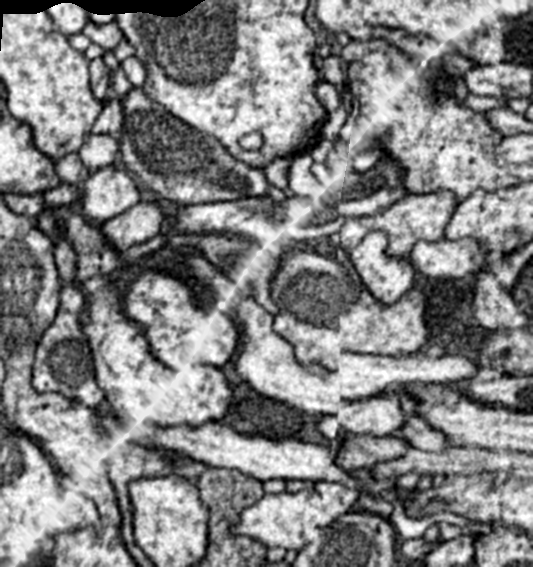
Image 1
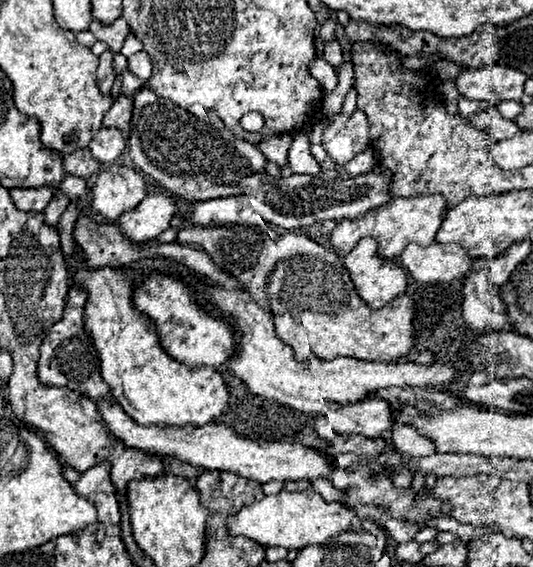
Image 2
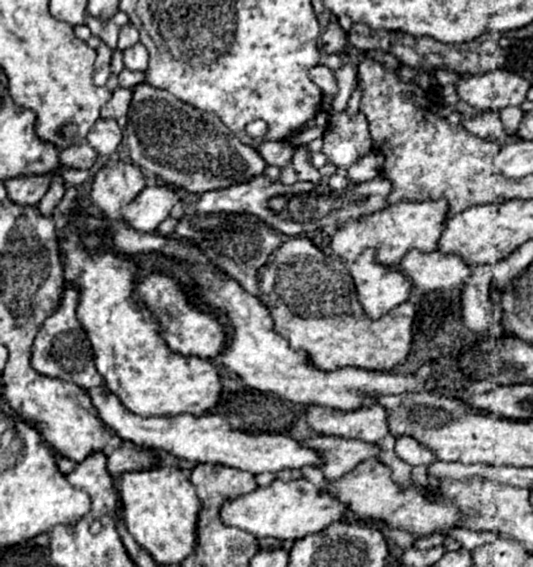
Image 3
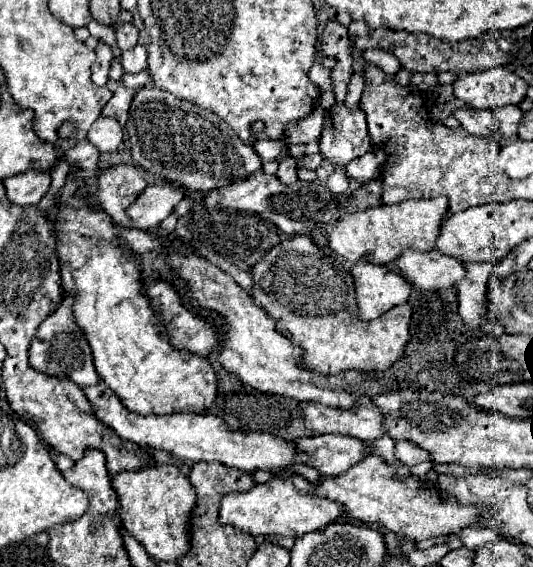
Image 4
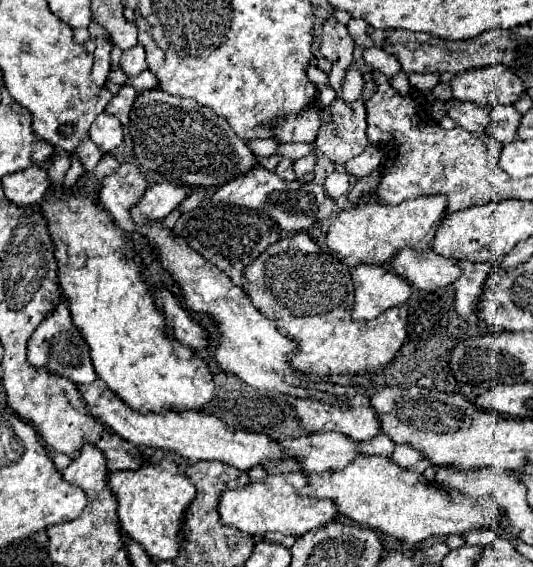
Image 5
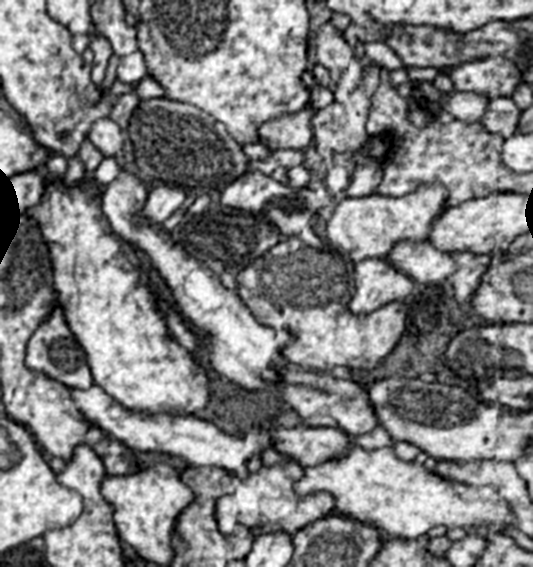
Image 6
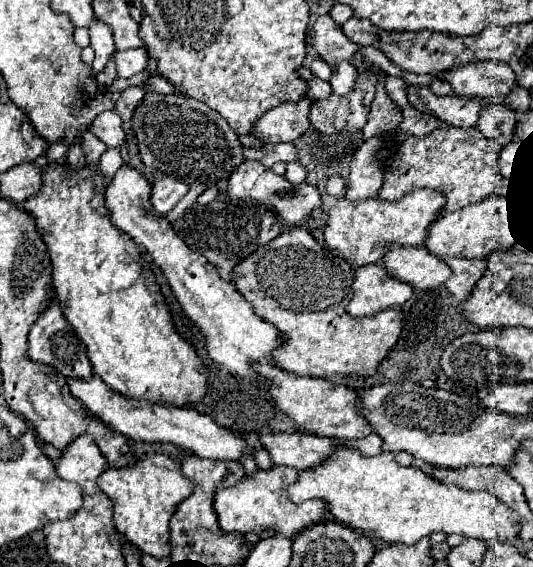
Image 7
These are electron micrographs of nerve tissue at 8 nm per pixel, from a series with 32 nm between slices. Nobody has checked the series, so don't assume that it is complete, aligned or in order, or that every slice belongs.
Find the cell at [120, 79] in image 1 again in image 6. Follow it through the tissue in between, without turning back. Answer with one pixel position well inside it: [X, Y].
[147, 88]

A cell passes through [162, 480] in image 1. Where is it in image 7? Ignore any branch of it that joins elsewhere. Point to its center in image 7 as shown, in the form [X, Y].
[146, 497]

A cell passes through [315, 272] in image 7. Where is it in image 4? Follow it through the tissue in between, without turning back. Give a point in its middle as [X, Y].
[312, 297]

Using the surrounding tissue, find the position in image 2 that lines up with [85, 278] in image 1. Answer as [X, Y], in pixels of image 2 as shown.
[93, 273]

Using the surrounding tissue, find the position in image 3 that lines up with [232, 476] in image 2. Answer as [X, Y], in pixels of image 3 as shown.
[228, 469]

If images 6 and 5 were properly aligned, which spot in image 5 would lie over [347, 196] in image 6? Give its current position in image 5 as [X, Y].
[346, 202]

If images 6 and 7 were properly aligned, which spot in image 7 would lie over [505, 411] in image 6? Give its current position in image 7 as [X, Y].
[504, 417]

